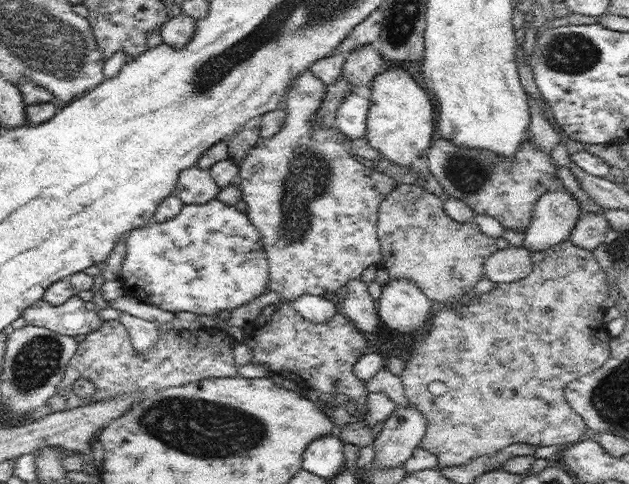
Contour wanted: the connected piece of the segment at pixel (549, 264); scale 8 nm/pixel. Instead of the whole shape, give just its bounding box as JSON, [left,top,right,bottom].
[400,238,610,468]

